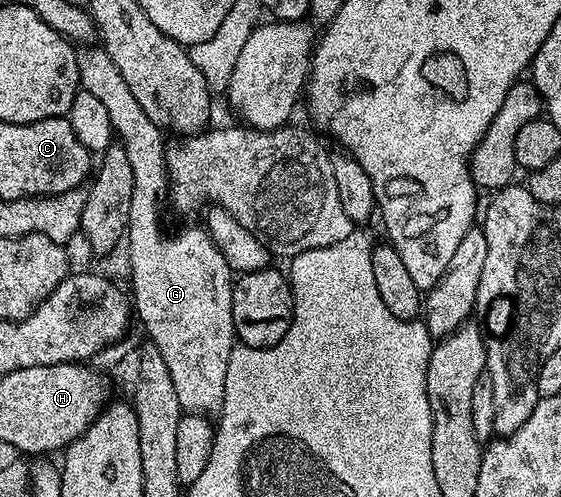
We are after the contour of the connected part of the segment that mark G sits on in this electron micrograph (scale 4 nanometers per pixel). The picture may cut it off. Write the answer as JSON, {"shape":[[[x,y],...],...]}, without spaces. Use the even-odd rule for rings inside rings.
{"shape":[[[83,46],[76,51],[79,86],[82,91],[93,94],[105,105],[105,114],[109,114],[111,131],[129,154],[129,162],[133,166],[133,202],[129,202],[129,218],[125,233],[125,248],[131,255],[131,288],[133,310],[143,322],[147,331],[146,339],[155,344],[159,353],[169,366],[169,374],[173,377],[173,390],[177,390],[177,402],[184,413],[193,416],[210,417],[223,410],[223,402],[227,398],[227,371],[229,370],[229,354],[237,347],[237,337],[233,326],[233,273],[221,250],[211,240],[206,227],[183,228],[172,236],[166,236],[159,225],[159,211],[169,196],[167,179],[167,144],[164,129],[151,121],[149,114],[141,110],[137,98],[129,90],[125,78],[121,78],[121,70],[113,66],[113,58],[102,46]]]}

